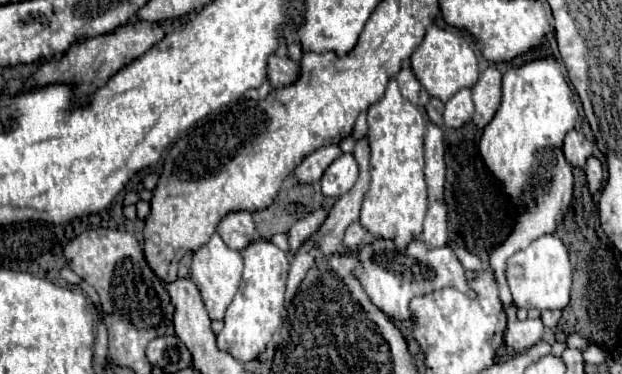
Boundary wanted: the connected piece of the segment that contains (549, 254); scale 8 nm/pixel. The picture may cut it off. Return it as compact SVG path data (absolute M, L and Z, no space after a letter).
M543 235L535 239L527 249L517 251L507 259L507 283L517 307L525 309L563 309L569 303L569 287L571 287L571 263L567 255L567 247L561 243L557 235Z

